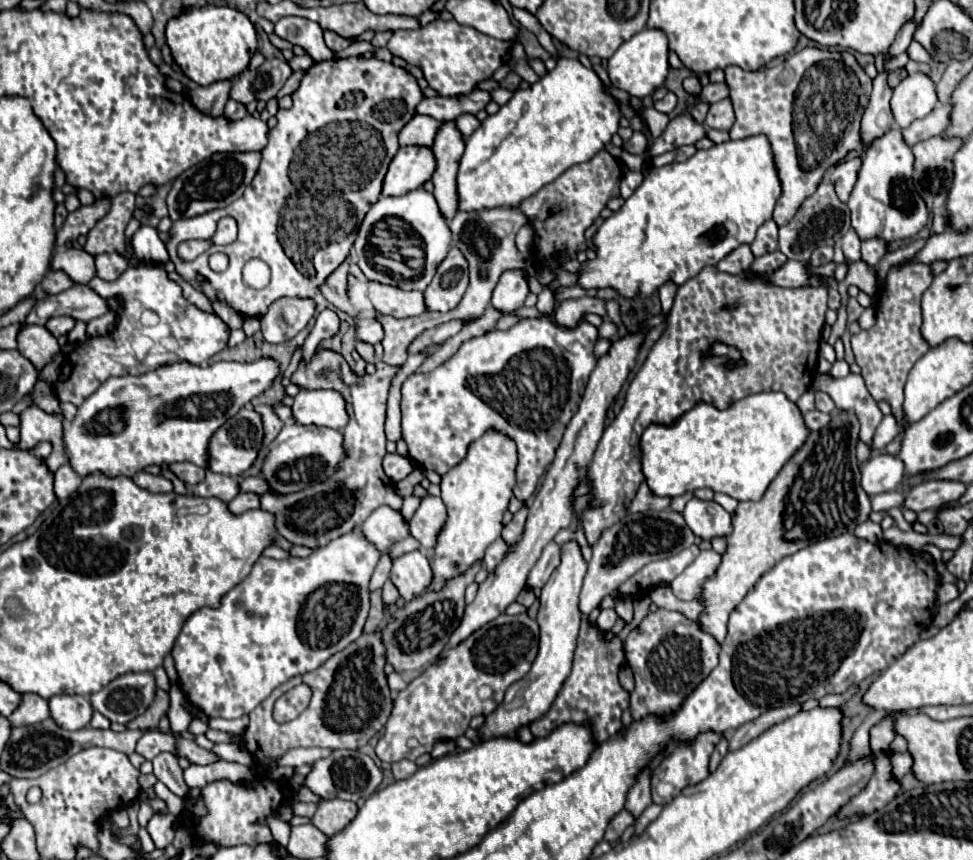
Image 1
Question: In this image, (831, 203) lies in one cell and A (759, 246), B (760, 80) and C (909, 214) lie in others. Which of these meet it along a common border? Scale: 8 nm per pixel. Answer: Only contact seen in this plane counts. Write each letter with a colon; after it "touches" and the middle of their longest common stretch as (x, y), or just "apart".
A: touches (776, 237)
B: touches (801, 204)
C: touches (848, 215)

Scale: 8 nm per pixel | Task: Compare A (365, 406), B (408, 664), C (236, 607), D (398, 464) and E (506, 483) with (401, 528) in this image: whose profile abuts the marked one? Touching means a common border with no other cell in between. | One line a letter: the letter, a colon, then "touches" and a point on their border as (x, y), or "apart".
A: touches (375, 510)
B: apart
C: touches (368, 541)
D: apart
E: apart

